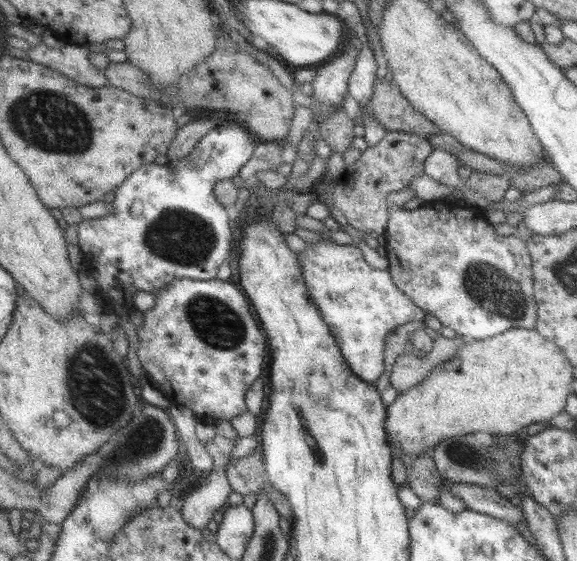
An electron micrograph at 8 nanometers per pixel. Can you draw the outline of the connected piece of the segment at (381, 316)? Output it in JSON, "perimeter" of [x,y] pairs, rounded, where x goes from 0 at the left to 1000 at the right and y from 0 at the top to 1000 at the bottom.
{"perimeter":[[[570,410],[565,417],[553,417],[558,431],[539,435],[530,451],[516,453],[523,492],[598,643],[614,667],[648,684],[667,661],[669,602],[688,581],[731,574],[737,558],[686,513],[672,481],[652,481],[641,474],[620,440],[579,433]]]}

